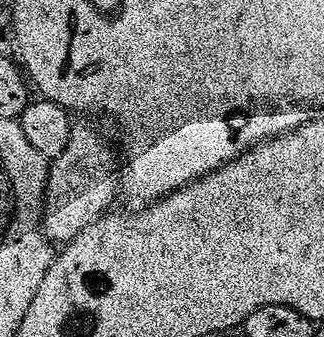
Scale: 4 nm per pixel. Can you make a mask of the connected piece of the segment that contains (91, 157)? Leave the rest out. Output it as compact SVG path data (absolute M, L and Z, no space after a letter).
M72 126L69 146L65 148L65 153L57 157L50 164L47 172L47 194L45 196L45 206L41 216L41 230L52 244L66 245L72 243L89 225L93 225L97 220L112 210L115 198L121 195L121 167L115 164L115 151L109 144L103 143L103 135L95 127Z

